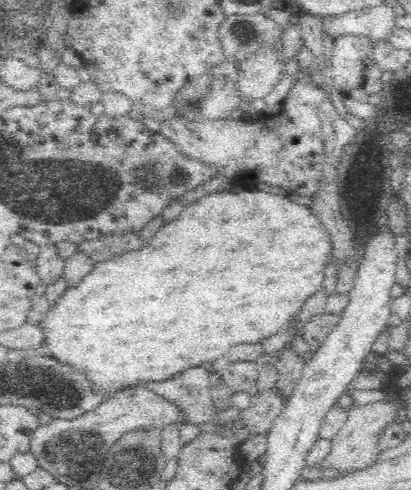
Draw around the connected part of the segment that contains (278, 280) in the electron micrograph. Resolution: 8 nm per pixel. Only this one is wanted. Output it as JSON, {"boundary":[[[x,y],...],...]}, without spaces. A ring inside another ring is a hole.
{"boundary":[[[240,188],[235,192],[209,193],[198,195],[197,201],[184,205],[180,214],[167,220],[148,240],[147,247],[141,249],[129,249],[121,253],[115,253],[111,259],[105,259],[95,263],[93,270],[87,272],[76,284],[69,284],[63,291],[63,295],[50,304],[39,321],[41,329],[41,345],[37,351],[45,349],[51,359],[61,363],[63,367],[69,367],[71,371],[81,371],[79,375],[85,377],[89,383],[89,389],[93,393],[101,393],[109,398],[131,387],[143,386],[147,381],[163,381],[183,373],[185,369],[197,367],[201,363],[219,359],[227,353],[231,345],[237,343],[259,343],[261,339],[273,335],[287,323],[291,313],[299,309],[307,295],[311,295],[321,285],[321,267],[329,249],[329,239],[321,223],[311,215],[311,210],[302,204],[288,199],[283,191],[272,189],[270,191],[244,191]]]}

